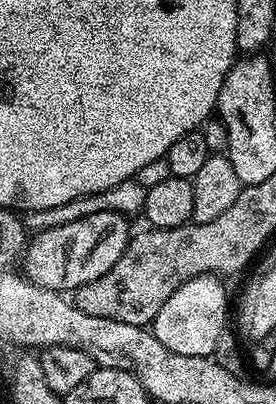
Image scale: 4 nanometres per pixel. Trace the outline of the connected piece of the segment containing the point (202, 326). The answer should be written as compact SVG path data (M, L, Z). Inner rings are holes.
M216 275L196 276L179 286L167 302L163 302L159 314L155 314L151 330L167 350L175 350L175 354L188 356L212 357L217 349L219 338L227 330L225 315L229 312L229 300L225 297L225 288Z

